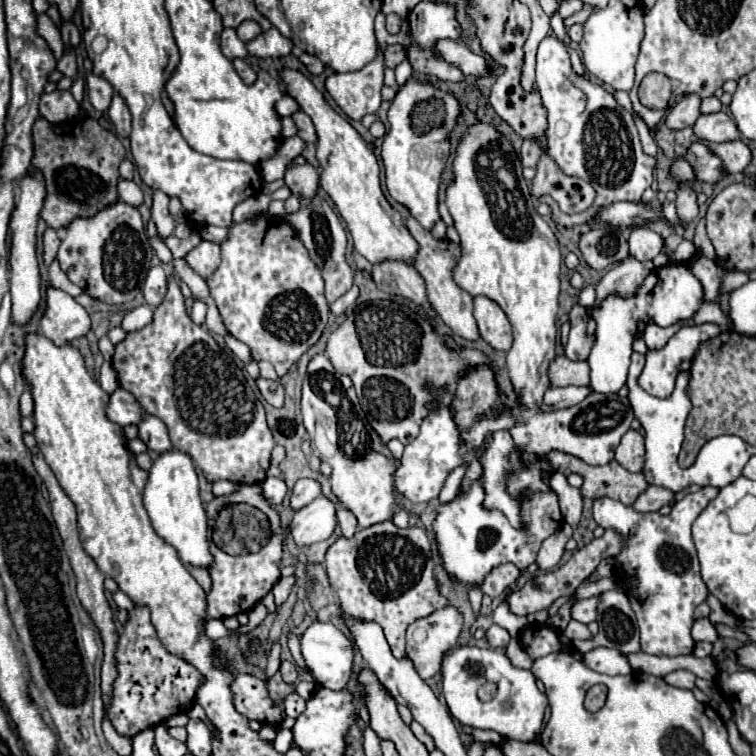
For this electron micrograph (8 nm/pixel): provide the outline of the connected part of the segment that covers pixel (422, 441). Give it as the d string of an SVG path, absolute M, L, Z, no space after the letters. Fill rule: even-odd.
M438 402L438 408L424 418L418 438L406 446L400 458L400 466L394 472L394 488L414 504L430 502L438 498L444 480L448 478L450 470L458 464L460 464L460 432L452 420L450 408L444 408Z

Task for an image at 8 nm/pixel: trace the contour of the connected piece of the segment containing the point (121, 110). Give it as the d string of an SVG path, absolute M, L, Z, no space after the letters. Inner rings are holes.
M114 92L114 96L112 96L112 104L110 104L110 108L108 108L108 116L110 116L110 120L112 120L112 124L116 126L116 132L118 132L120 136L124 136L124 138L130 136L132 116L130 116L130 110L128 110L124 98L122 98L118 92Z

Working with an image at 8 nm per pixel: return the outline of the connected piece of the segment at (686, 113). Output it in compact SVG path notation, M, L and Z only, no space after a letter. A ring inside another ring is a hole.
M686 94L666 116L666 126L670 130L684 130L688 126L694 126L694 122L700 116L700 96Z

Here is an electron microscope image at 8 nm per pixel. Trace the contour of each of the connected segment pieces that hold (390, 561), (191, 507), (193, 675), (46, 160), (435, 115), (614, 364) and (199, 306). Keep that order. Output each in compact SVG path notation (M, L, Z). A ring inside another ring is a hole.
M380 522L358 530L352 538L338 538L326 552L324 566L330 586L340 600L340 608L360 620L374 620L384 628L394 656L404 656L404 630L418 618L446 606L432 576L432 552L422 528L398 528L392 522Z
M172 448L154 460L148 472L148 484L144 488L144 508L148 510L158 536L176 548L182 562L190 562L200 568L210 566L212 556L206 542L206 512L198 496L196 468L186 452Z
M134 604L134 608L128 610L128 622L122 626L122 630L118 630L116 670L118 678L112 684L106 718L120 736L130 738L150 726L166 722L174 714L186 714L194 706L198 688L204 684L204 676L196 666L164 648L150 622L150 610L140 604Z
M38 118L32 128L34 158L32 170L44 174L46 200L42 206L42 220L58 230L68 226L78 216L92 216L118 200L116 182L120 178L118 166L124 158L122 142L108 130L104 130L94 118L84 118L82 124L74 124L74 136L64 128Z
M410 78L404 86L400 86L388 110L390 132L384 136L382 142L386 188L388 194L396 202L406 206L410 214L428 230L440 220L438 186L444 160L450 150L446 134L449 134L456 125L459 110L459 102L452 95L430 84L422 84L416 78ZM428 100L430 104L422 104ZM438 100L442 104L438 104ZM442 106L445 107L445 119Z
M668 264L650 272L632 296L620 296L618 292L602 298L600 306L590 308L590 318L596 320L596 340L588 356L590 364L590 388L594 392L618 392L626 384L626 374L632 356L632 342L638 336L640 324L656 324L660 328L674 326L676 322L690 320L704 304L702 282L690 272L686 264Z
M194 298L194 306L192 306L192 312L190 312L190 318L194 324L204 324L204 318L206 318L206 304L198 298Z

